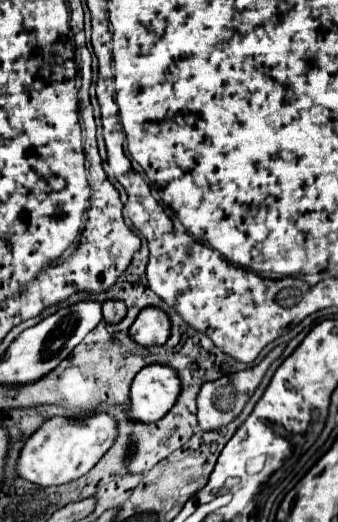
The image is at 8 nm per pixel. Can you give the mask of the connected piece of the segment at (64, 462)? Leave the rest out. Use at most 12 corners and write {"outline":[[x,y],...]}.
{"outline":[[53,416],[27,440],[19,476],[57,486],[115,444],[117,422]]}

